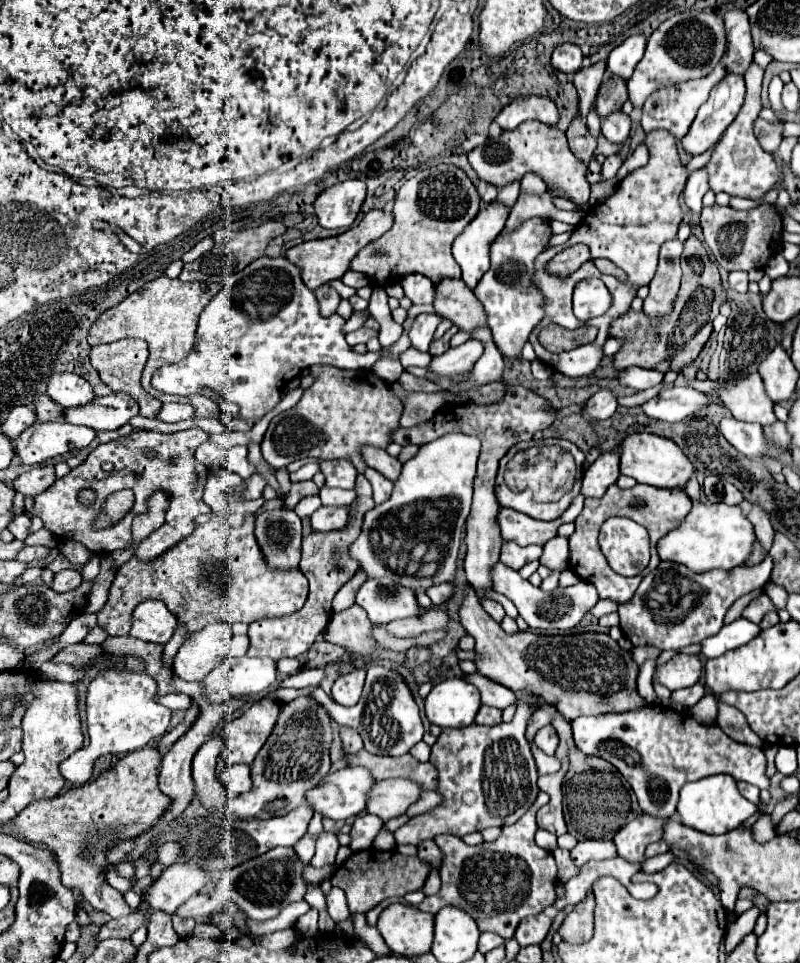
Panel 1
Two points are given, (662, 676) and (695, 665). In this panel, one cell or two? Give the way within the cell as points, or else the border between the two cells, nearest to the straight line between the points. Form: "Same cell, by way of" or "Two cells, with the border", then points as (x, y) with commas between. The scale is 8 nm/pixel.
Same cell, by way of (679, 673)

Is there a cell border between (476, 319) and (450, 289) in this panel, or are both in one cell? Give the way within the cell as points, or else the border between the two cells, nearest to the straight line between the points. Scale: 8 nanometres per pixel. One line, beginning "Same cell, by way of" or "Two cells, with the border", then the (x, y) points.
Same cell, by way of (475, 316)

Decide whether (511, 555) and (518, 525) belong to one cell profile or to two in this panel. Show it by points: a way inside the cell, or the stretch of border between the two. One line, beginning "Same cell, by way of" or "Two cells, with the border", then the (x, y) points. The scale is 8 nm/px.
Two cells, with the border (502, 543), (513, 541), (521, 546), (543, 545)

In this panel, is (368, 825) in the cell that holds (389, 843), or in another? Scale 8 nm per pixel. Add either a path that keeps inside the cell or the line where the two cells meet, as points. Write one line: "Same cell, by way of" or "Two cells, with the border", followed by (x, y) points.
Two cells, with the border (372, 847), (375, 836), (377, 836), (378, 831), (384, 825)

